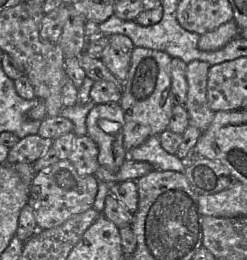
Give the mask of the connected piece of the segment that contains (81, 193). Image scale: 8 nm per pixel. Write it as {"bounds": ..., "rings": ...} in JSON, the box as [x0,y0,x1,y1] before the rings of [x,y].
{"bounds":[27,159,98,230],"rings":[[[68,159],[58,160],[36,173],[29,187],[27,204],[33,210],[38,228],[47,230],[91,209],[97,191],[98,180],[94,175],[80,175]]]}

